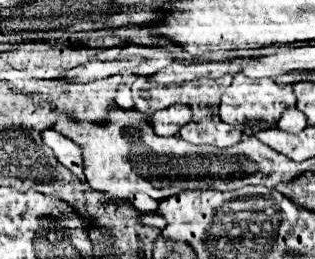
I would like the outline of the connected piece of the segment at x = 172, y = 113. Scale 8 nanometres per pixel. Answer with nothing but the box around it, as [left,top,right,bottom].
[148,104,192,136]

